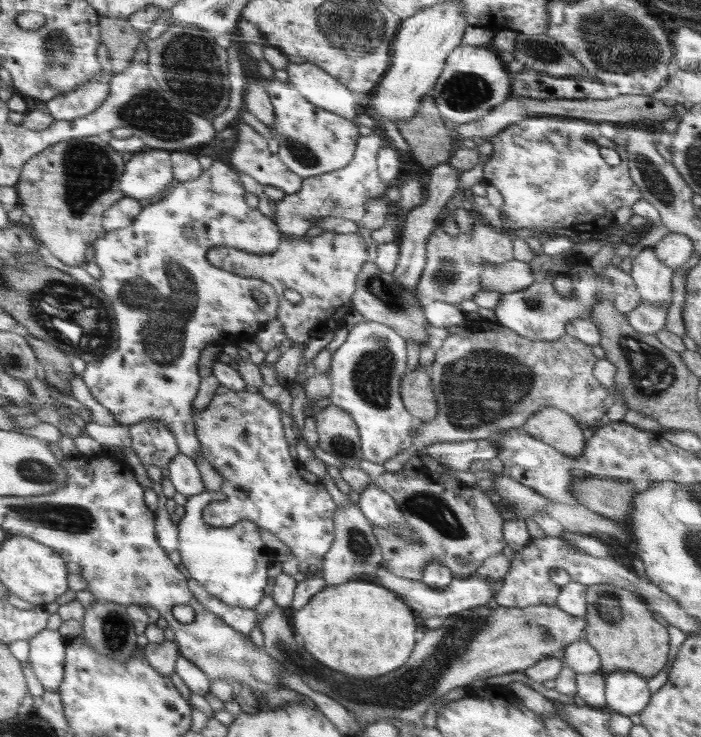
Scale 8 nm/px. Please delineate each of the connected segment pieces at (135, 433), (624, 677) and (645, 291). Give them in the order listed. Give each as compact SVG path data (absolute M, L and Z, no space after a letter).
M144 420L127 427L131 436L131 447L143 465L154 464L167 468L170 459L179 452L174 433L160 420Z
M614 671L604 677L606 709L630 716L650 702L648 681L634 671Z
M644 247L626 266L644 304L671 302L674 269L655 255L653 247Z

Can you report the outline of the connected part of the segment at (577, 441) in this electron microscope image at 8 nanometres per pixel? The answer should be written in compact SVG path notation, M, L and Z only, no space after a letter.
M543 408L520 427L522 432L543 440L558 452L576 458L581 456L585 447L582 429L572 416L557 408Z

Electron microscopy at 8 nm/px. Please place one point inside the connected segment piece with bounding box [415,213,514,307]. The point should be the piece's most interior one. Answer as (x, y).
(453, 266)

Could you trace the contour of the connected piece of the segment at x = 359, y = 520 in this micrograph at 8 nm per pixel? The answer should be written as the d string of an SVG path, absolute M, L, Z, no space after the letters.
M345 505L338 507L333 514L334 540L322 563L322 578L326 586L336 586L353 580L368 580L372 573L382 565L382 554L371 522L362 514L360 507Z

